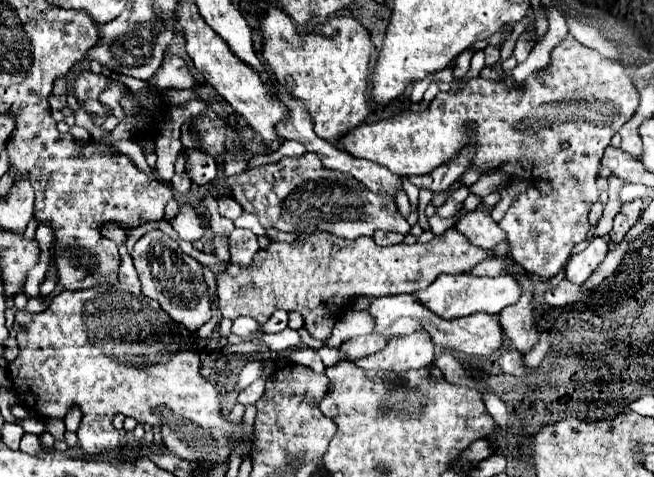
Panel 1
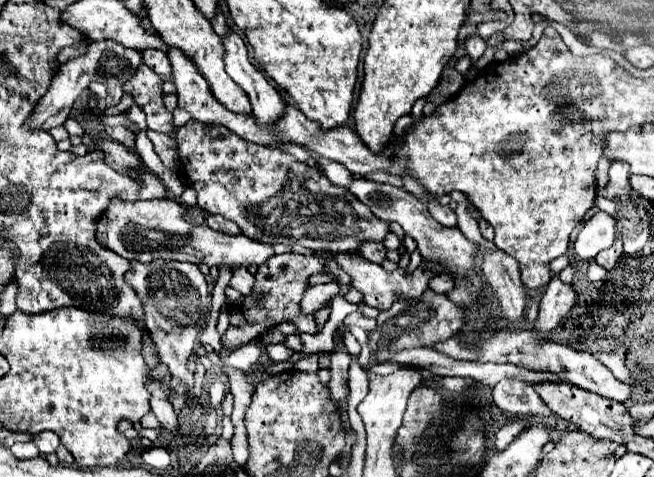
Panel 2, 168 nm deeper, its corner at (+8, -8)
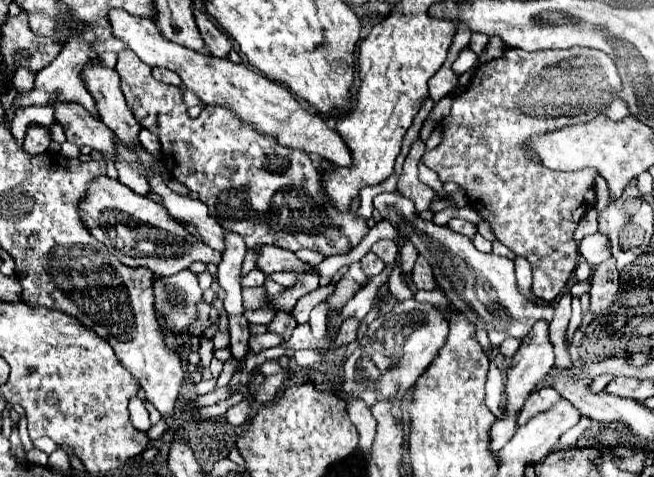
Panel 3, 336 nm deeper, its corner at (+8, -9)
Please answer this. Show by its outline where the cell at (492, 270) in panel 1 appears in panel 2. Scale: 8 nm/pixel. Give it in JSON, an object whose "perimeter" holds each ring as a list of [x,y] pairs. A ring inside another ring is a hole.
{"perimeter":[[[437,274],[429,280],[429,288],[439,292],[439,294],[447,294],[453,288],[453,278],[445,276],[445,274]]]}

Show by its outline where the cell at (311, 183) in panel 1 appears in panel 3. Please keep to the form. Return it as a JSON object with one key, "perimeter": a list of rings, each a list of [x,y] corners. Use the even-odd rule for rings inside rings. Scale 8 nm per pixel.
{"perimeter":[[[123,49],[119,53],[115,71],[121,75],[121,91],[135,119],[141,121],[141,127],[149,129],[159,137],[161,161],[165,163],[165,167],[189,191],[199,193],[199,201],[209,205],[211,213],[225,229],[239,233],[245,239],[247,247],[277,245],[287,251],[313,249],[323,253],[325,257],[331,257],[349,253],[369,233],[367,221],[363,217],[351,211],[339,211],[329,201],[329,197],[325,197],[321,171],[313,165],[307,153],[277,145],[275,137],[259,135],[243,121],[237,121],[233,113],[221,107],[203,107],[201,115],[197,119],[191,119],[181,99],[183,91],[175,85],[155,81],[151,75],[151,67],[145,65],[139,57],[133,57],[129,49]]]}

